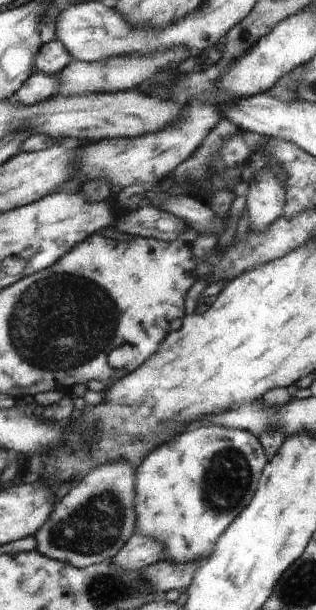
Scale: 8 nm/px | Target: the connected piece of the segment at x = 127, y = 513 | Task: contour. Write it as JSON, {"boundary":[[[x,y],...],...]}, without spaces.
{"boundary":[[[121,460],[113,465],[105,464],[99,469],[95,468],[81,481],[73,483],[69,492],[53,509],[51,518],[37,533],[34,538],[37,545],[36,550],[51,559],[71,564],[76,568],[86,568],[105,560],[113,561],[116,553],[123,547],[124,543],[136,533],[136,517],[134,510],[135,477],[133,477],[135,466]]]}

